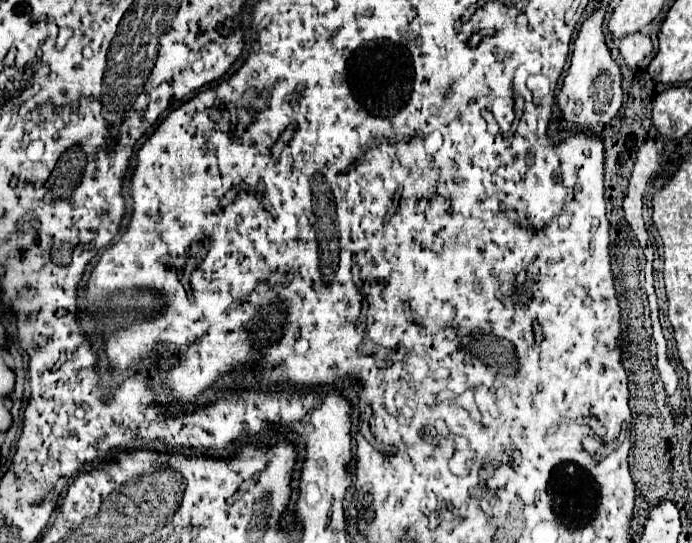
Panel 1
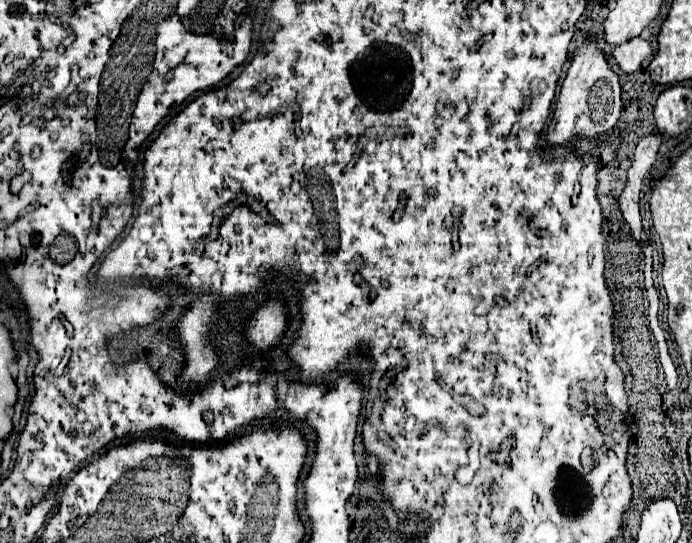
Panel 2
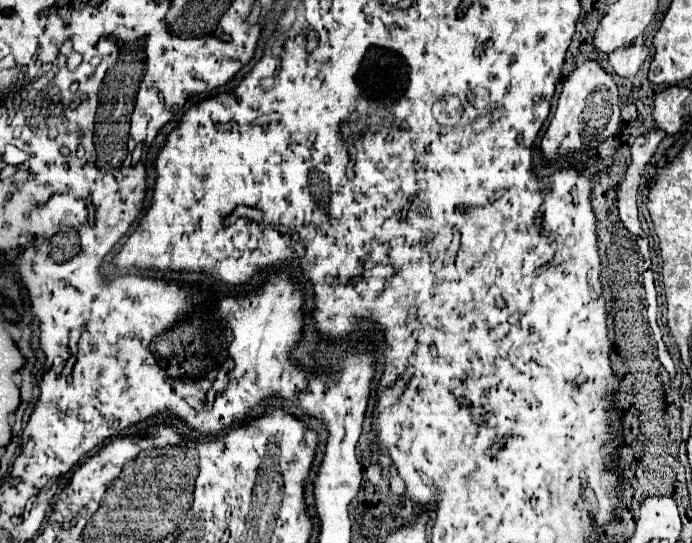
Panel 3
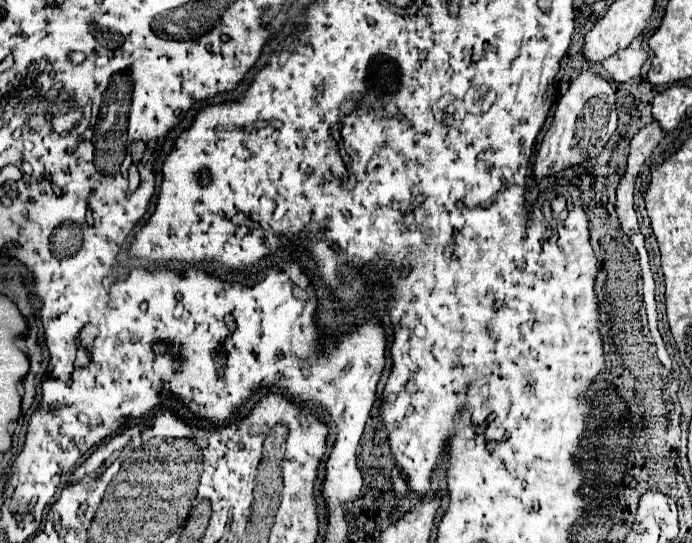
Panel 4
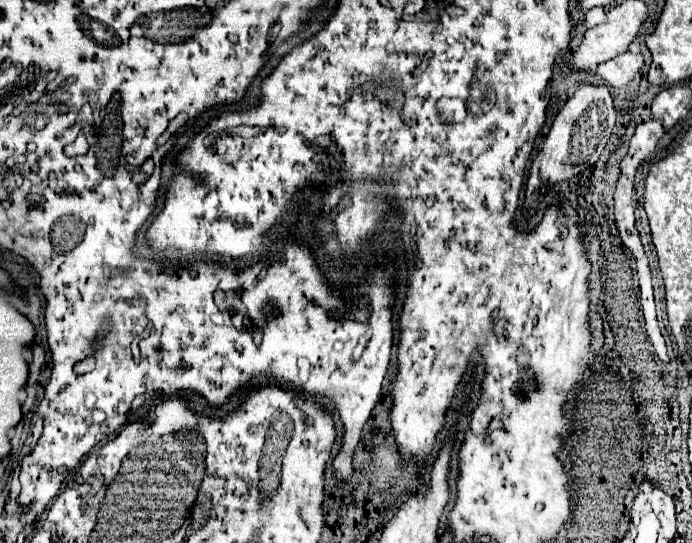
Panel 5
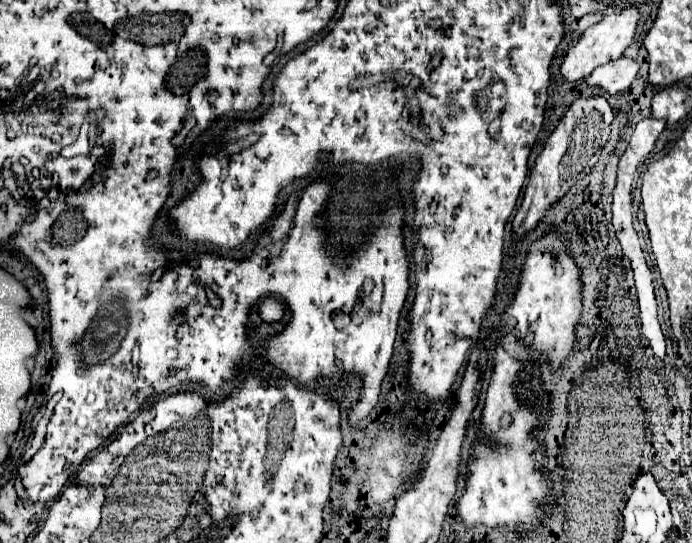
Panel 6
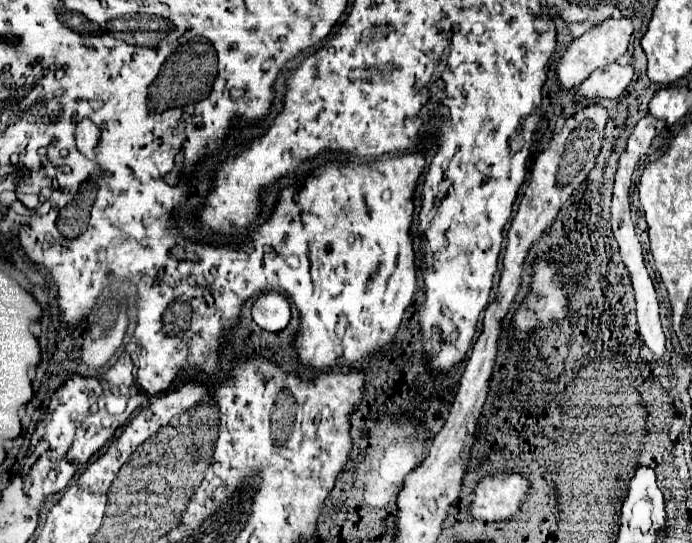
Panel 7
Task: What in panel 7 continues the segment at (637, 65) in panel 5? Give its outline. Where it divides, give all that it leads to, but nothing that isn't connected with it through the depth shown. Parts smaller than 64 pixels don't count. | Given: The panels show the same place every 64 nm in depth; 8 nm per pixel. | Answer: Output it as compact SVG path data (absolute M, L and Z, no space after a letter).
M608 64L602 70L594 70L578 88L578 100L602 100L602 98L618 98L634 78L632 64Z

